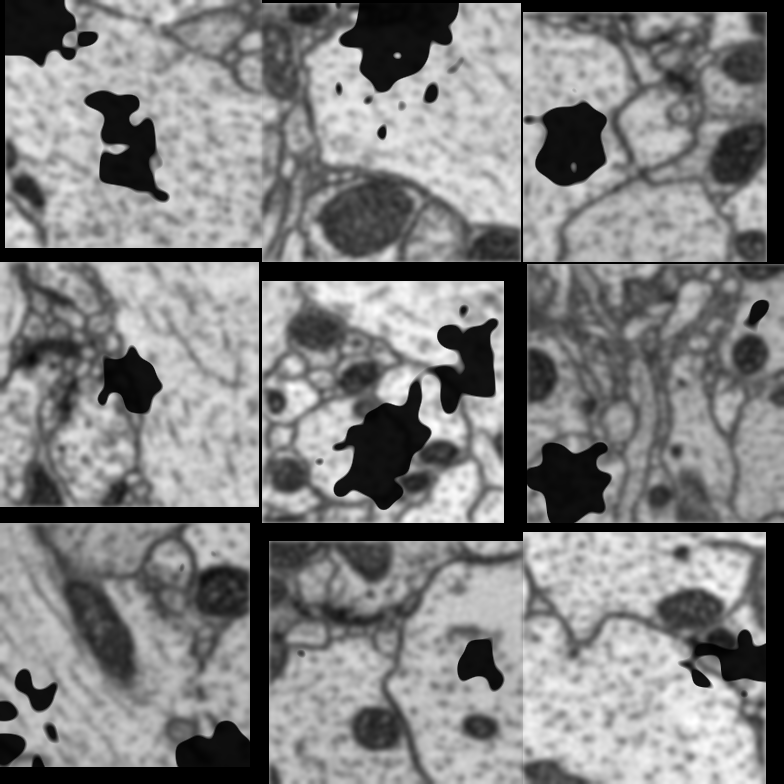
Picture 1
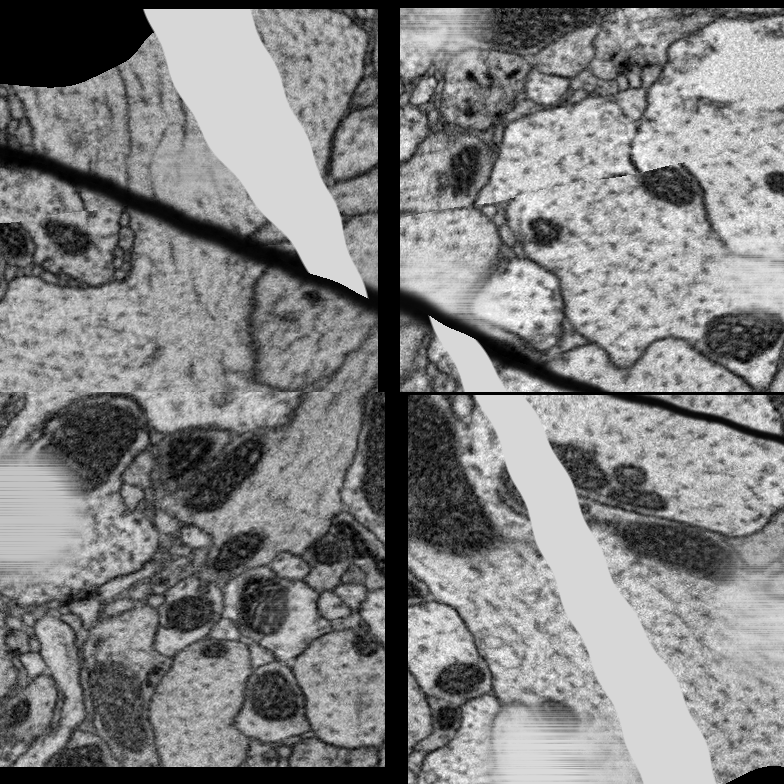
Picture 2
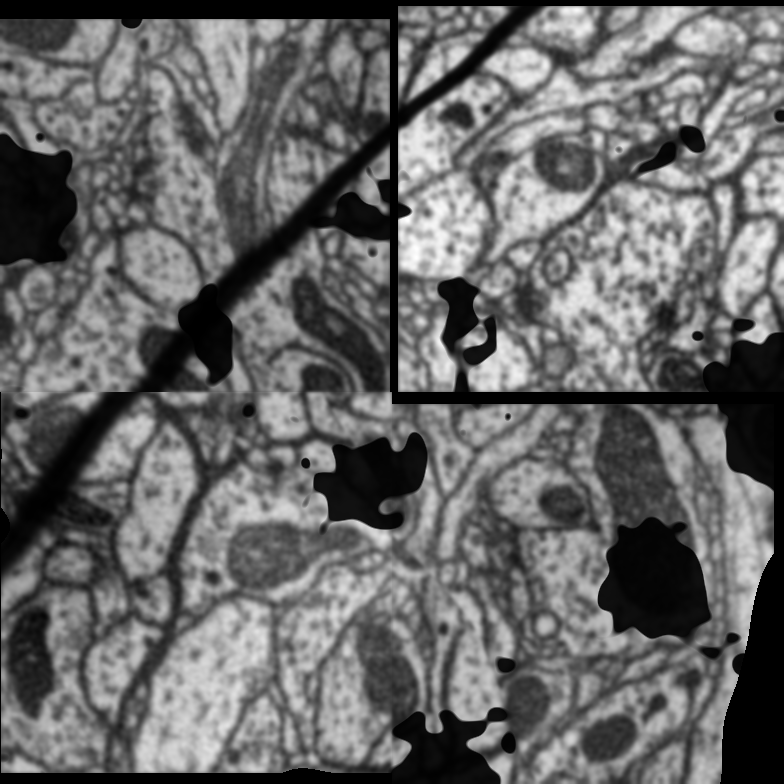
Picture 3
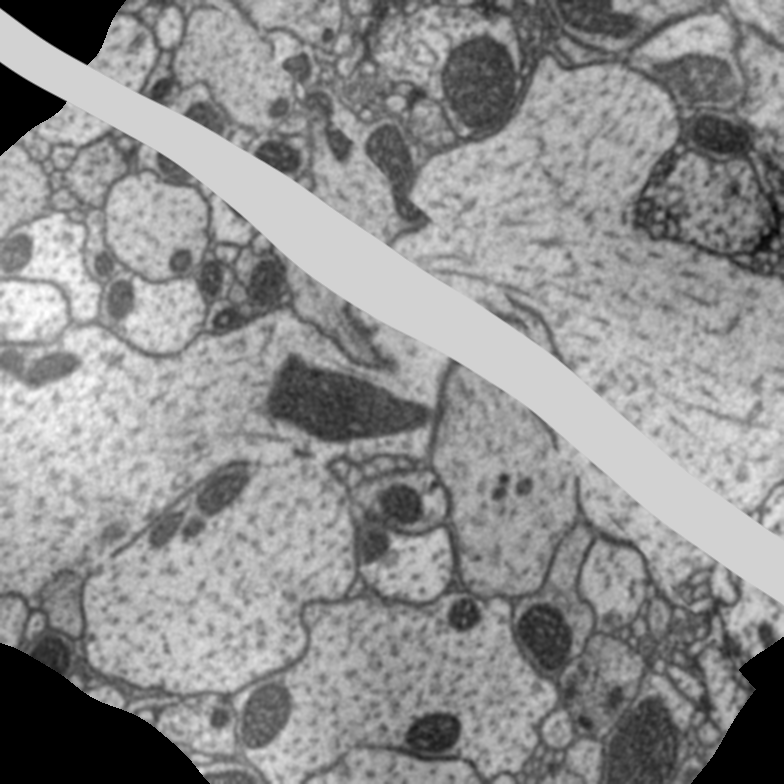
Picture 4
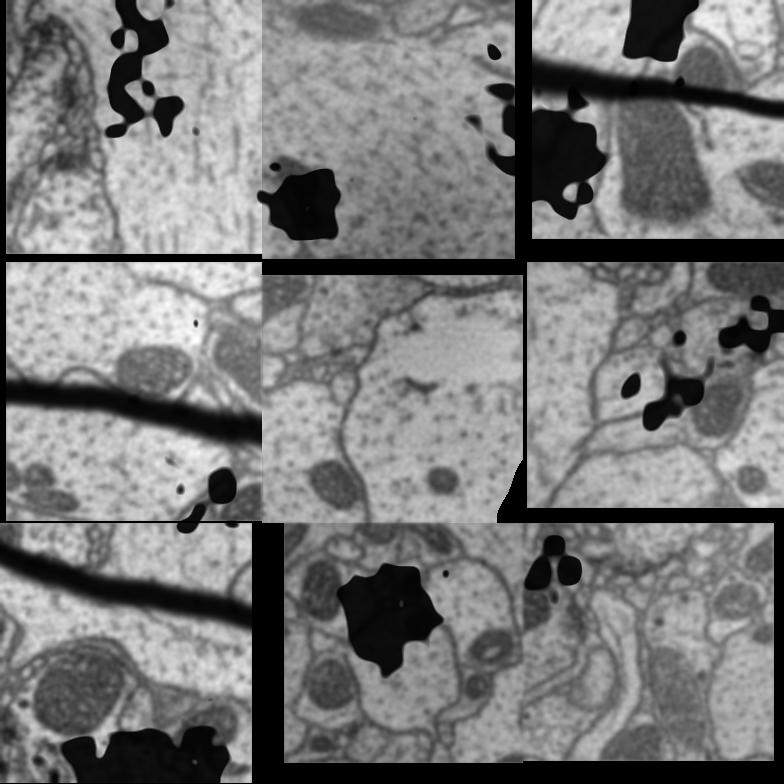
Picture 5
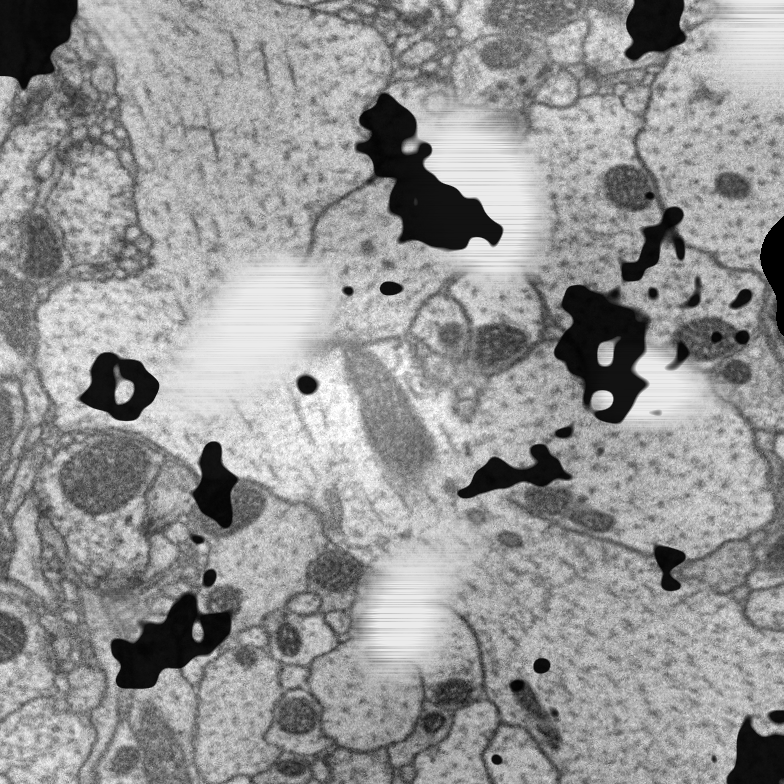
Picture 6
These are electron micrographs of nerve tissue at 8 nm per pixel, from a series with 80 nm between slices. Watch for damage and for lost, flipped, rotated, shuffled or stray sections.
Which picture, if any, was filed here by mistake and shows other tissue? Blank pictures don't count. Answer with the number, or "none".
3

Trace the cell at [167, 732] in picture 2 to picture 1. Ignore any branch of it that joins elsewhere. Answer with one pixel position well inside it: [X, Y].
[774, 434]

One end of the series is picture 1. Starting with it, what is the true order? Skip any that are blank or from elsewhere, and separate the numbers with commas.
1, 6, 4, 5, 2

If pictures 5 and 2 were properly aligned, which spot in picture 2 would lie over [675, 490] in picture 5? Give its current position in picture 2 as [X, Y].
[463, 253]

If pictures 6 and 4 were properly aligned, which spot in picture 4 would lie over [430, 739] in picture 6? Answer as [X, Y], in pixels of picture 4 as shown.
[89, 251]

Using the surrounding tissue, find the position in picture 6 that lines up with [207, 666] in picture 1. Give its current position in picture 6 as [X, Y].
[480, 423]

